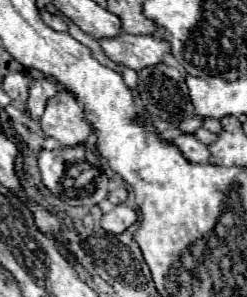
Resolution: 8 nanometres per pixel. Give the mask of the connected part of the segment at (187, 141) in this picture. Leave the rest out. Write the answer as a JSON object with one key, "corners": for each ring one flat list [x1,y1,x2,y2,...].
{"corners":[[182,135,174,139,174,145,182,151,182,155,192,161,192,163,208,163,210,161,210,151,208,145,200,143,194,135]]}

